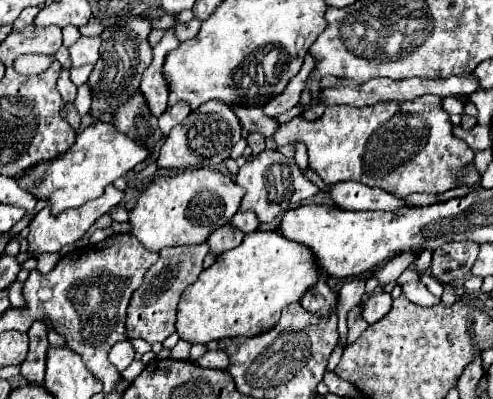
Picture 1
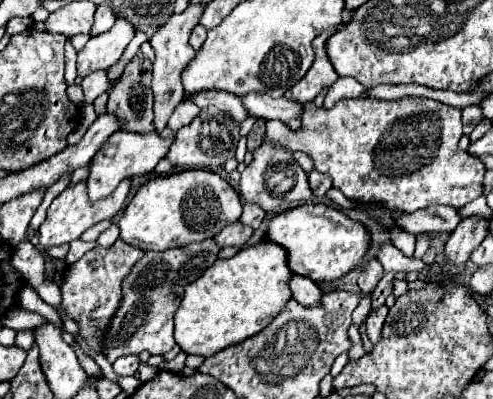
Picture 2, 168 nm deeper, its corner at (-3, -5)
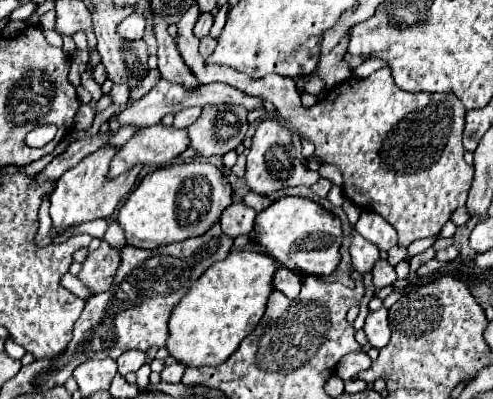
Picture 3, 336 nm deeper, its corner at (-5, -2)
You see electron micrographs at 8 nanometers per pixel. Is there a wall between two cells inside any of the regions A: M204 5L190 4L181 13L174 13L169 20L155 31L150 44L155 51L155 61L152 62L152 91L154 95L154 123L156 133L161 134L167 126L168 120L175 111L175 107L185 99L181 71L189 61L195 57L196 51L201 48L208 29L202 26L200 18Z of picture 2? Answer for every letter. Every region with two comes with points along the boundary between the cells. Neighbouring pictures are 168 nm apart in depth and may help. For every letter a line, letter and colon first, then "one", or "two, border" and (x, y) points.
A: two, border (200, 23), (190, 32), (188, 38), (188, 43), (195, 51)

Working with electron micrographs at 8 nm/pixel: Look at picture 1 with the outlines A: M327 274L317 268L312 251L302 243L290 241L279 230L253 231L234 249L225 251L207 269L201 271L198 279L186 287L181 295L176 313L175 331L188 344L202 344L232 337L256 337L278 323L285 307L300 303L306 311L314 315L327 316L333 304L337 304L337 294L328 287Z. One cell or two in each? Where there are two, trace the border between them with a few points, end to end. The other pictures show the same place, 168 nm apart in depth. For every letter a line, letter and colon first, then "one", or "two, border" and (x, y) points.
A: two, border (322, 273), (301, 295), (299, 302)

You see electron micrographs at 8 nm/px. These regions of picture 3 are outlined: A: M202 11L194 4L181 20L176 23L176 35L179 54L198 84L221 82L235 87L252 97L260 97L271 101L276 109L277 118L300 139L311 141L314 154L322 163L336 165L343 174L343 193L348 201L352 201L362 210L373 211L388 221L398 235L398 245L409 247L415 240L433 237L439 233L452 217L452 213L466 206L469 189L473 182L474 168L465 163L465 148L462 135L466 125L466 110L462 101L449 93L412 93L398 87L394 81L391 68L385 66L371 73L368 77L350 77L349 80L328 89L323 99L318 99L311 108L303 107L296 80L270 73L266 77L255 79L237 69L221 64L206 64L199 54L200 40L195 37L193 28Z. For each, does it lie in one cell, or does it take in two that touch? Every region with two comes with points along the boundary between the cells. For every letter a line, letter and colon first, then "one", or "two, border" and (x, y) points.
A: one

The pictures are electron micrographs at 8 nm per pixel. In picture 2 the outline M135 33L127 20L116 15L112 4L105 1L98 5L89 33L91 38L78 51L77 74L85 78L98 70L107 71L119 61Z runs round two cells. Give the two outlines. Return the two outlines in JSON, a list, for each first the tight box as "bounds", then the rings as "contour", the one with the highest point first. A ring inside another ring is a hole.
[{"bounds":[89,1,118,36],"contour":[[[105,1],[98,5],[94,16],[94,24],[89,35],[98,36],[98,34],[107,32],[111,27],[113,27],[117,18],[118,16],[116,15],[112,4]]]},{"bounds":[77,17,136,78],"contour":[[[118,17],[107,32],[91,36],[87,44],[78,51],[77,74],[85,78],[98,70],[107,71],[119,61],[135,33],[136,30],[127,20]]]}]

